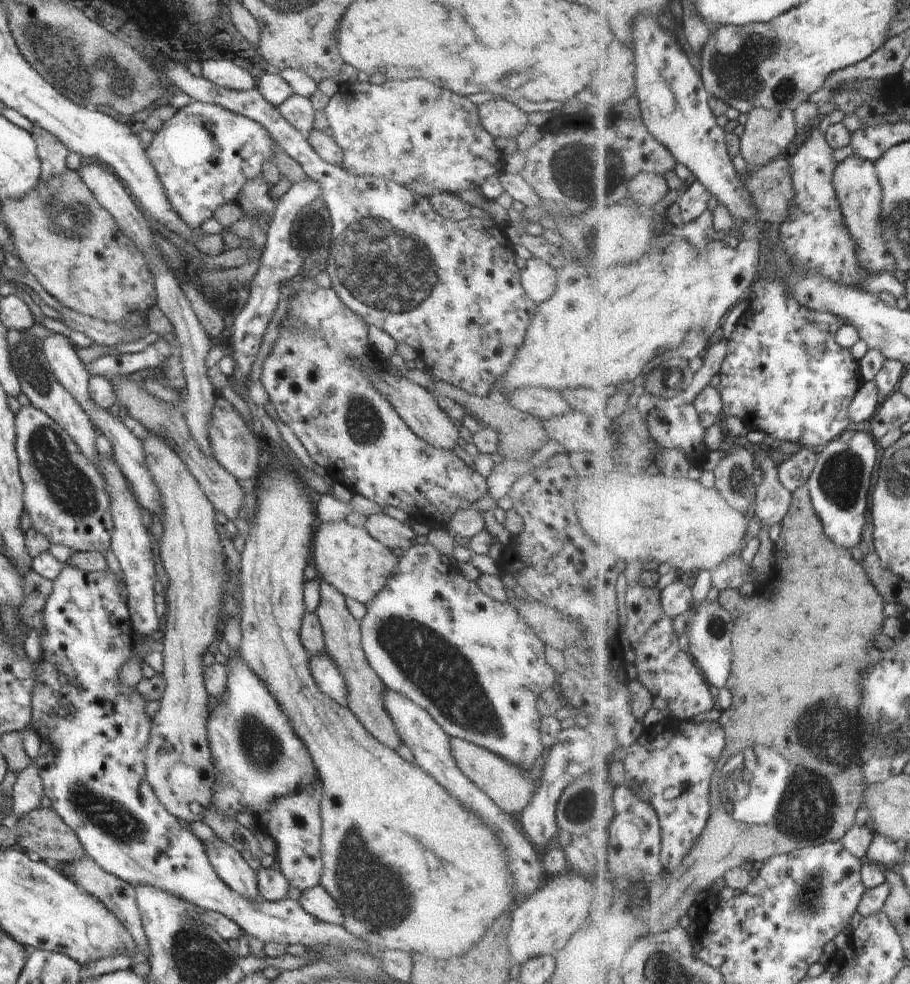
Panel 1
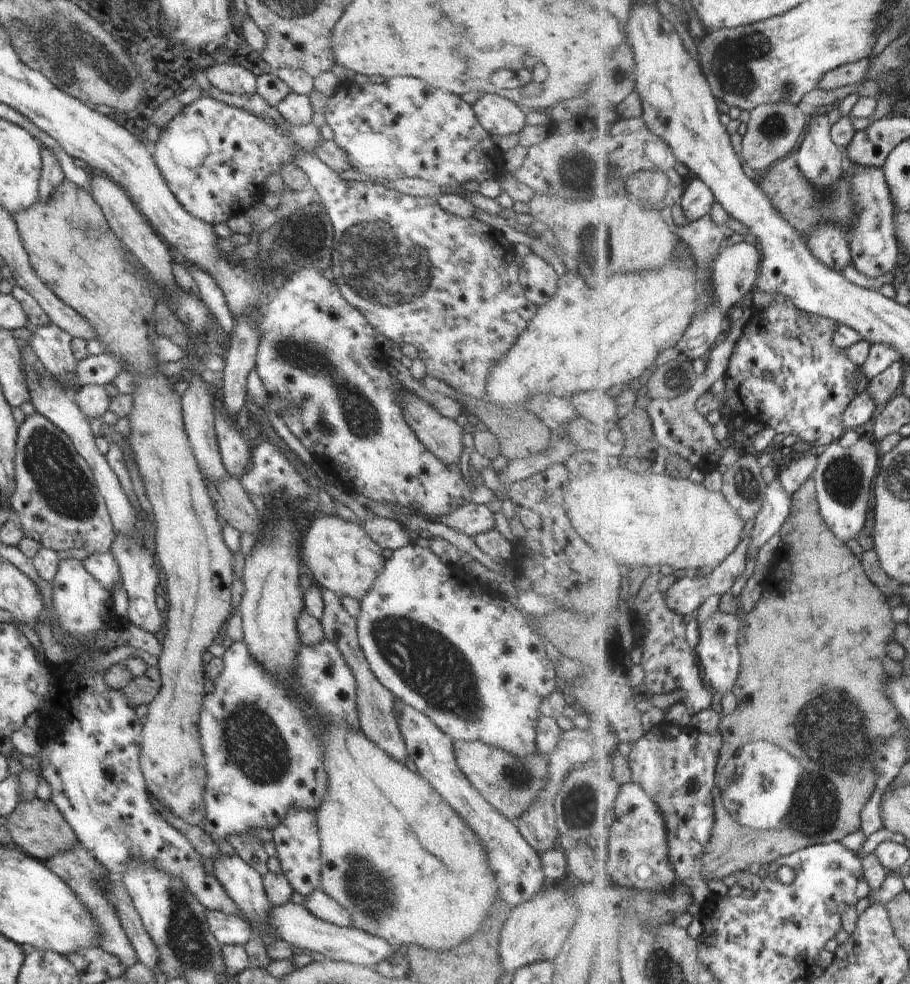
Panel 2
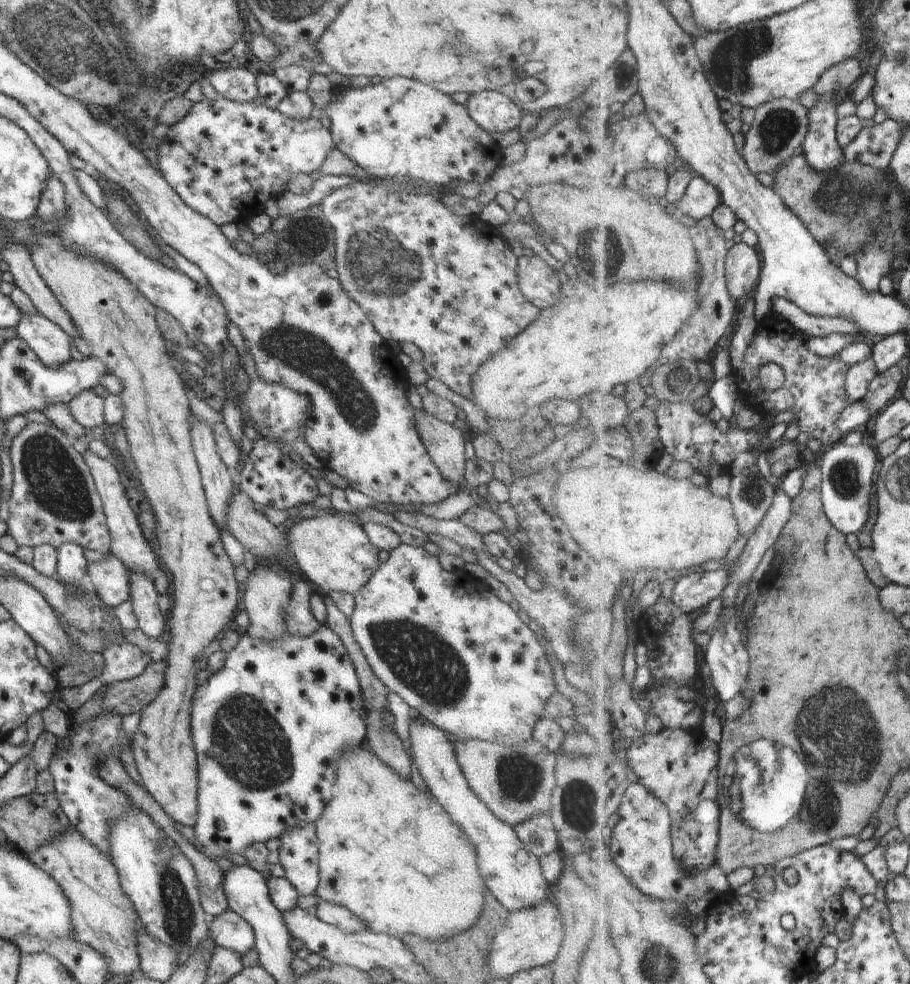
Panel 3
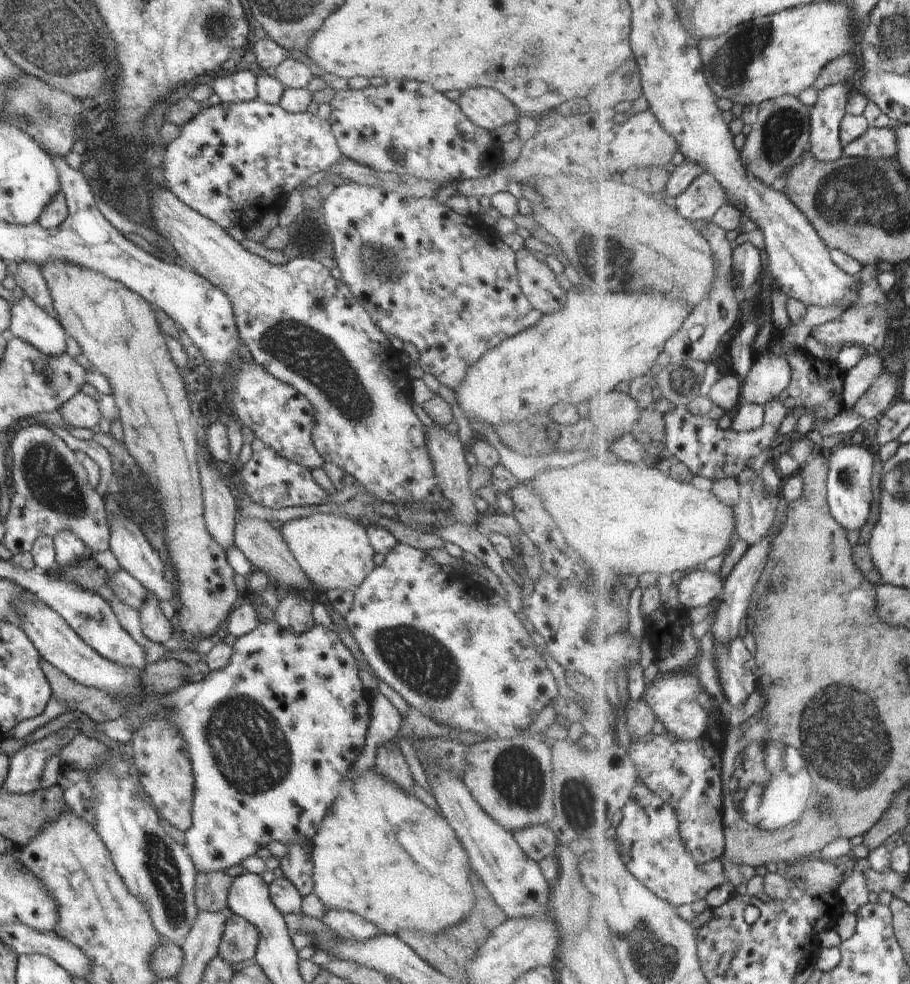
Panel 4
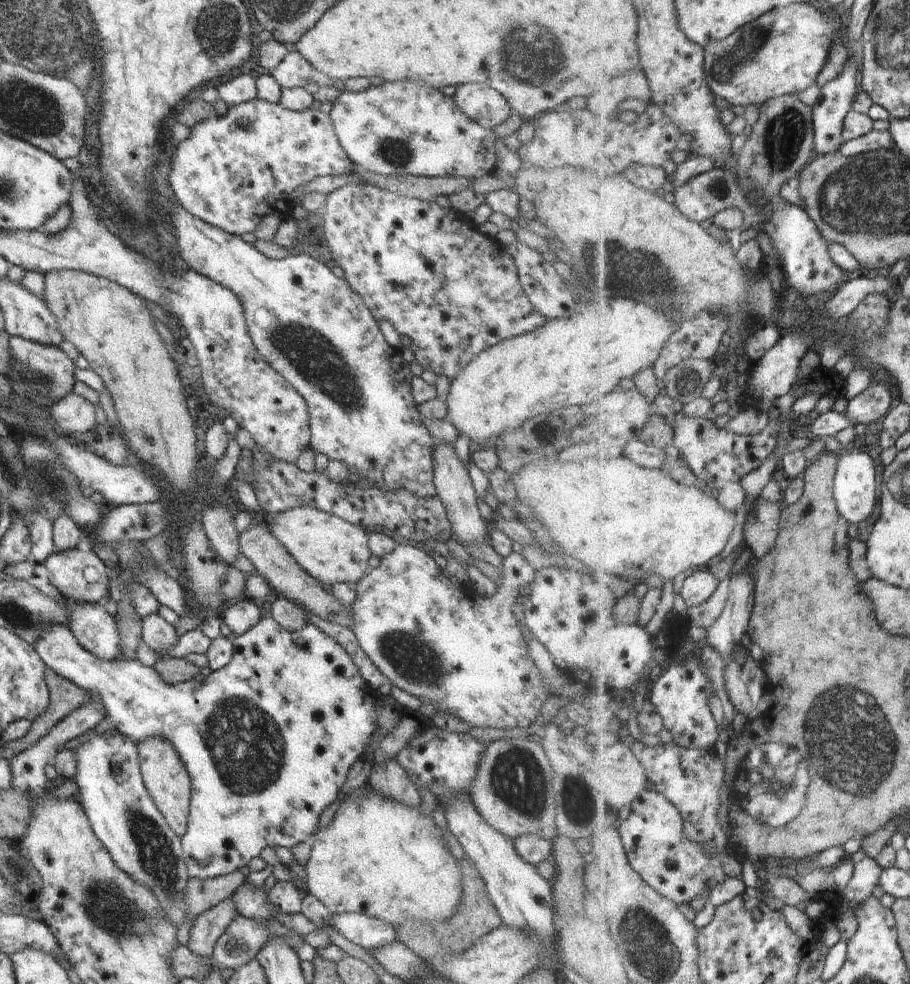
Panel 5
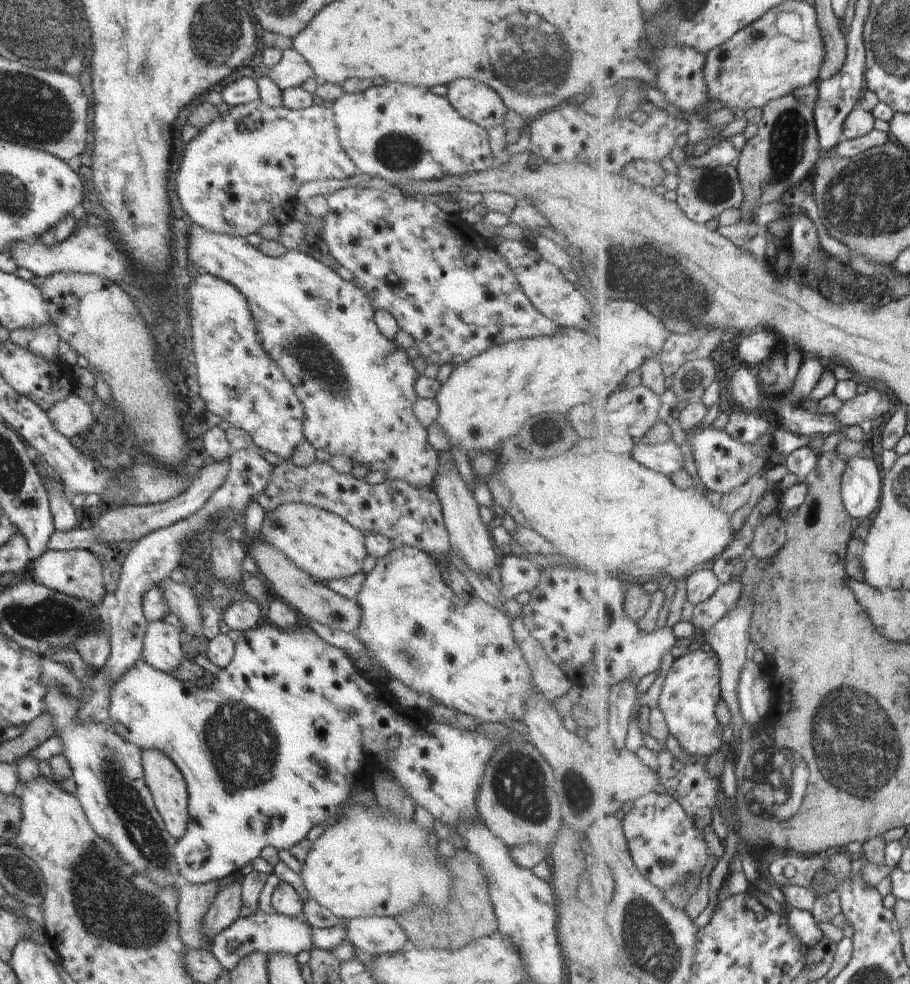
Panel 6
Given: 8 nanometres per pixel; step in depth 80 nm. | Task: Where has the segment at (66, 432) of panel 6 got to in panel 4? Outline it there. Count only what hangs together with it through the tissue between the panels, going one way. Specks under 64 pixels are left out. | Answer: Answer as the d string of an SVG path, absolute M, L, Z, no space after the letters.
M82 392L67 400L58 412L66 423L76 428L95 429L102 418L97 401Z

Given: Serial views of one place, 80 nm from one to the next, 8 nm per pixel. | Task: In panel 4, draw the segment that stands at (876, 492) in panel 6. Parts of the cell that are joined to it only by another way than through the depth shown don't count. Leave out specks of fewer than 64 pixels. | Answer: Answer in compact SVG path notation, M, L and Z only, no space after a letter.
M846 442L835 448L830 456L829 472L829 503L833 515L846 530L860 530L868 524L872 516L872 502L874 502L874 455L864 446Z

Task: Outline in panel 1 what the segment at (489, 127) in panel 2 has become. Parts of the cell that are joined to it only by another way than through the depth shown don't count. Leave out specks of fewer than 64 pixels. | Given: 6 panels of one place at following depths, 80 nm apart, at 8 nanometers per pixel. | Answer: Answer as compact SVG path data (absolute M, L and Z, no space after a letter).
M496 99L478 105L482 126L494 138L517 138L530 124L529 115L520 107L504 99Z

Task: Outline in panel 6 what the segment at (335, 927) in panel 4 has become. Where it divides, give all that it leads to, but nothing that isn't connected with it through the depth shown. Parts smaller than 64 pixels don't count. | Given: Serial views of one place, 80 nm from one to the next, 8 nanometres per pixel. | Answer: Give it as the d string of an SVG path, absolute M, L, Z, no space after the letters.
M356 917L341 919L346 940L360 951L373 954L400 953L410 947L402 927L392 917Z

